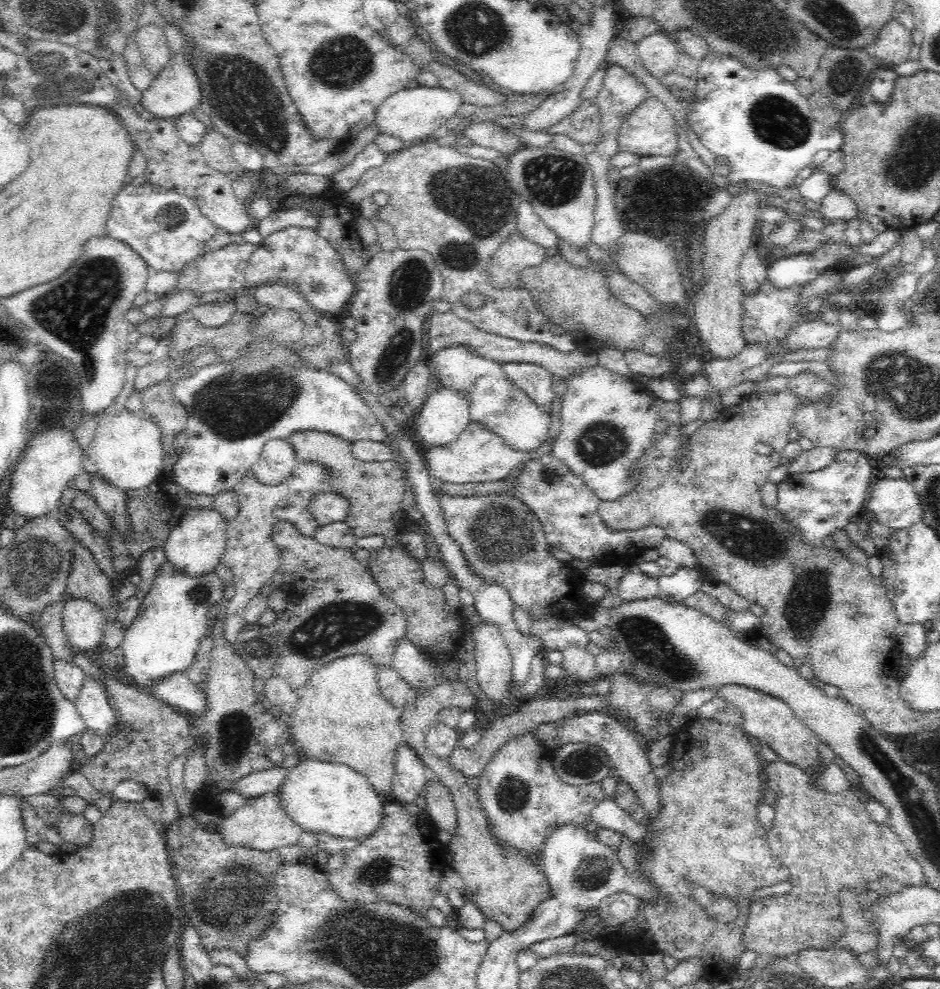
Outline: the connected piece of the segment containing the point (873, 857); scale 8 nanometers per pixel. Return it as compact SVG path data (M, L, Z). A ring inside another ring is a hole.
M819 744L820 764L816 768L800 768L792 763L776 761L765 769L768 773L768 790L776 793L777 801L774 826L767 831L766 838L771 854L776 856L789 870L792 881L790 892L785 895L772 895L755 902L749 908L746 924L742 926L742 945L744 951L750 950L756 956L770 954L774 956L796 955L804 948L822 949L833 946L846 932L845 922L841 919L839 892L842 888L851 888L861 897L860 906L866 904L864 894L866 882L878 880L880 876L896 878L902 884L924 885L924 875L918 862L904 849L902 841L886 824L874 822L867 811L866 804L852 791L832 794L815 784L835 760L834 752L826 745Z

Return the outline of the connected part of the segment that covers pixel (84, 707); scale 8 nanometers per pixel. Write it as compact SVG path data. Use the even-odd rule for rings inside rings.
M87 674L82 690L74 703L86 729L103 737L116 730L117 715L111 708L111 701L99 677Z

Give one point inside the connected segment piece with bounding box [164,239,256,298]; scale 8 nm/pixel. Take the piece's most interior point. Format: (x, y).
(224, 269)

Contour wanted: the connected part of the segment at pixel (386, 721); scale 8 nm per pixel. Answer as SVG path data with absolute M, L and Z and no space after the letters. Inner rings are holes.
M362 652L328 661L308 676L306 684L301 689L292 690L296 692L296 696L299 696L296 708L290 706L278 710L292 713L287 718L288 733L292 738L292 744L297 746L300 753L307 754L310 758L349 766L364 775L378 795L391 800L391 785L395 774L394 759L397 745L403 741L403 730L400 711L395 710L381 693L377 679L381 670L380 664L374 662L369 654ZM324 754L340 754L340 760L334 758L326 760Z

